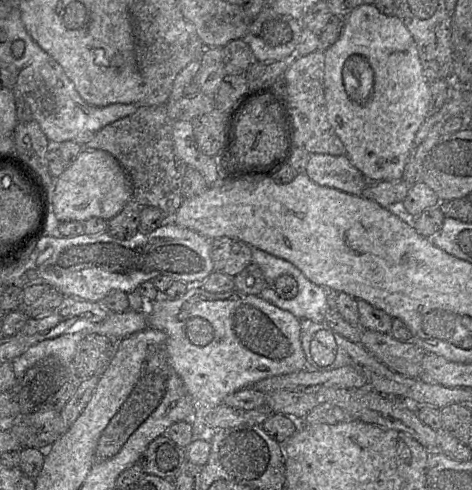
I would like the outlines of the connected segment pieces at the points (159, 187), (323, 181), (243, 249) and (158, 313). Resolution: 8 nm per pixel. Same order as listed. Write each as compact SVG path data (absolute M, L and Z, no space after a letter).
M166 105L140 106L134 114L102 128L84 146L107 151L118 160L130 178L135 202L143 207L159 207L173 217L185 200L182 183L188 166L175 153L172 127Z
M311 154L306 174L317 184L361 195L369 180L347 155Z
M233 238L212 240L211 259L213 272L220 272L233 278L253 263L253 248L247 243Z
M191 286L187 293L177 299L168 299L166 297L159 297L151 304L149 309L148 328L162 330L168 335L167 351L170 357L171 364L176 373L180 376L183 384L190 395L193 403L193 440L205 439L205 432L208 429L206 419L208 414L217 406L223 403L224 399L238 390L246 387L251 387L254 383L273 376L290 374L307 368L306 357L302 348L301 342L301 320L293 315L291 312L280 309L272 303L261 298L259 295L251 295L239 292L237 290L225 293L211 293L204 290L200 286Z

